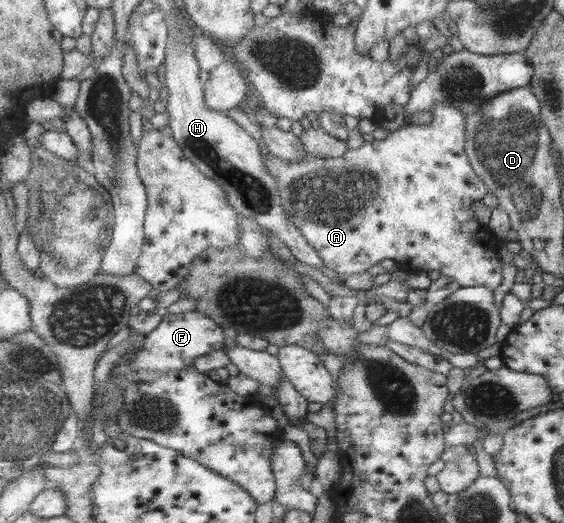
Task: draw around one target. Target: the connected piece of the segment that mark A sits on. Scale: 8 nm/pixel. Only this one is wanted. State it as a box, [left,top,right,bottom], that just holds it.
[266,102,503,289]

